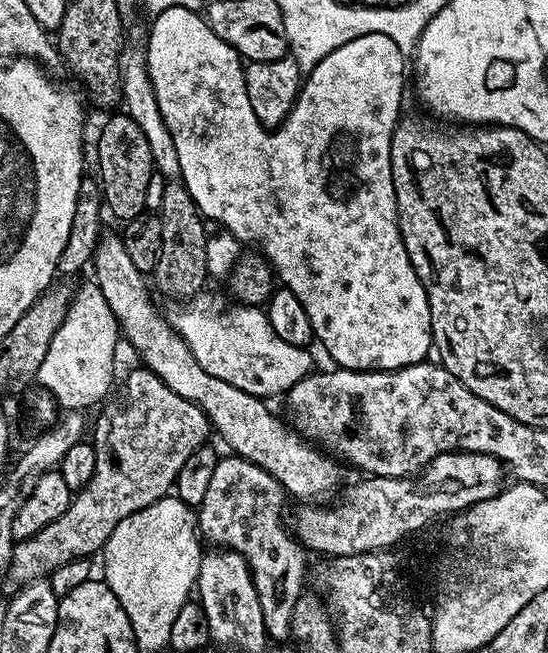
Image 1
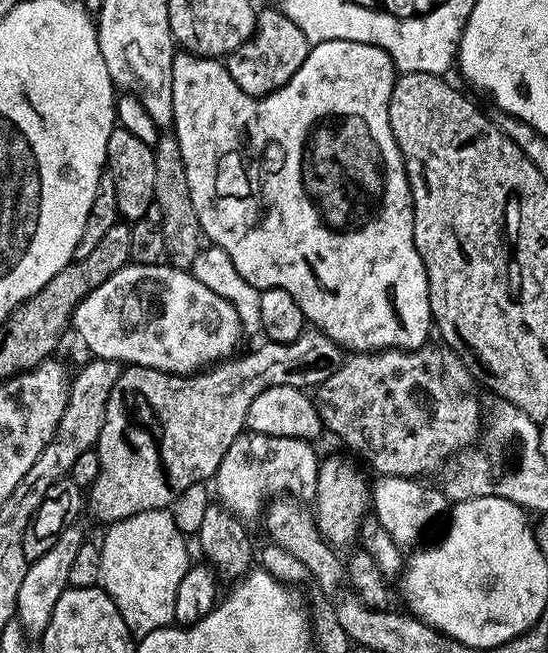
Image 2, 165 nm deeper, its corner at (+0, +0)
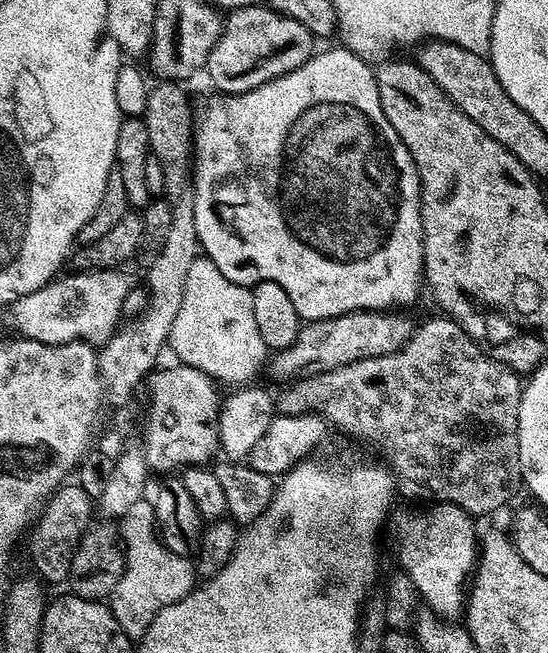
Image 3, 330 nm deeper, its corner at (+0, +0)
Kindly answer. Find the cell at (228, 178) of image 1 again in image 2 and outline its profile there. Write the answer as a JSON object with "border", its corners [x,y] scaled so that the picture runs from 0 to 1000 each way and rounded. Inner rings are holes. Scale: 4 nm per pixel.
{"border":[[[604,61],[602,64],[568,69],[562,77],[558,95],[551,95],[551,101],[529,119],[529,126],[522,126],[505,138],[505,141],[495,141],[491,147],[458,147],[442,139],[434,132],[431,121],[423,118],[423,110],[418,107],[414,96],[403,95],[400,90],[385,86],[356,86],[352,80],[338,80],[334,77],[323,78],[314,87],[318,181],[314,182],[312,194],[318,198],[318,207],[332,230],[332,248],[339,248],[339,279],[347,279],[347,303],[354,303],[354,328],[361,328],[365,354],[376,363],[378,372],[381,375],[394,375],[409,383],[425,398],[427,407],[442,426],[460,438],[476,444],[485,441],[513,441],[515,444],[522,444],[522,450],[529,450],[536,456],[536,462],[544,462],[544,469],[551,475],[557,492],[560,492],[575,507],[595,510],[611,527],[619,527],[622,533],[642,542],[651,539],[697,539],[703,533],[734,533],[739,536],[772,533],[785,521],[781,507],[786,510],[792,502],[788,476],[785,475],[785,456],[781,455],[777,413],[774,412],[770,395],[755,377],[752,299],[748,297],[748,285],[745,283],[745,268],[737,259],[737,243],[730,234],[730,225],[719,211],[719,199],[712,199],[712,175],[708,173],[708,164],[712,162],[712,144],[719,138],[719,126],[723,124],[724,115],[726,106],[723,96],[715,93],[712,83],[704,77],[697,77],[690,70],[670,67],[668,64]]]}

